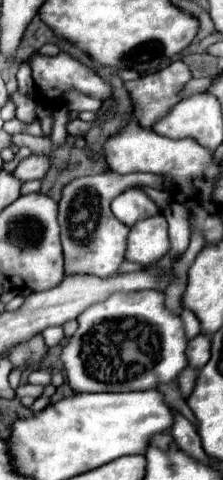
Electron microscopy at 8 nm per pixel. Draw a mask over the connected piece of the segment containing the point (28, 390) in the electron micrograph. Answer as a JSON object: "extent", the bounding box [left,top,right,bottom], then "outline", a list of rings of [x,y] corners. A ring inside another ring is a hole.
{"extent":[16,385,44,398],"outline":[[[23,385],[20,386],[16,390],[16,396],[19,398],[25,397],[25,396],[32,396],[34,398],[38,398],[44,391],[44,387],[41,385]]]}

